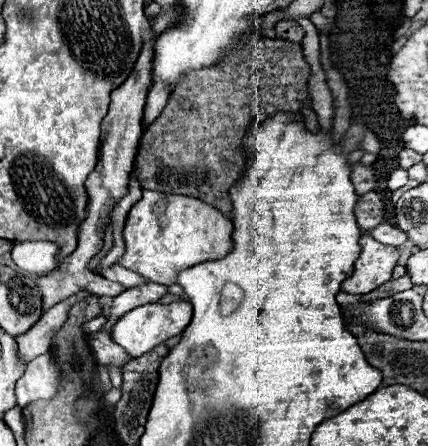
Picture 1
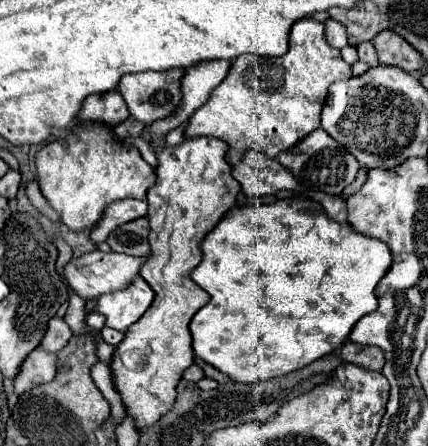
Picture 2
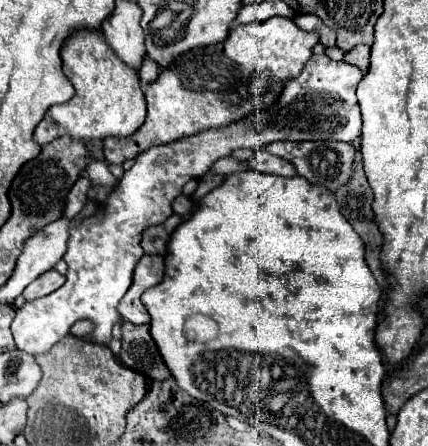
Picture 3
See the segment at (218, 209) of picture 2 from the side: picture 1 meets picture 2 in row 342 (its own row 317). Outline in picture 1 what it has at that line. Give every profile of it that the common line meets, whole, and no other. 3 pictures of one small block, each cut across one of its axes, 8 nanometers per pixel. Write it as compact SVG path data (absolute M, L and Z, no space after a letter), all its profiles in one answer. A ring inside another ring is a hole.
M172 302L172 304L144 304L130 312L126 312L118 322L112 326L112 340L126 350L130 358L138 358L150 352L154 346L166 342L172 336L178 336L186 330L192 320L192 306L188 302Z

